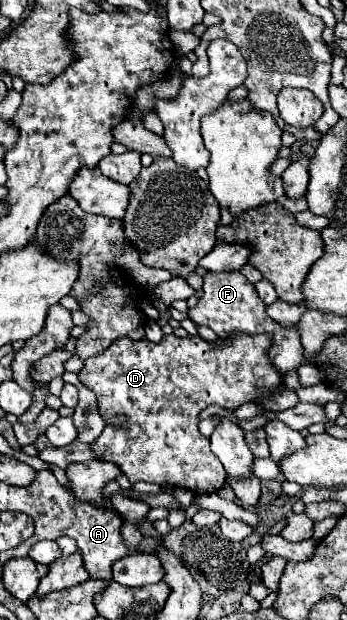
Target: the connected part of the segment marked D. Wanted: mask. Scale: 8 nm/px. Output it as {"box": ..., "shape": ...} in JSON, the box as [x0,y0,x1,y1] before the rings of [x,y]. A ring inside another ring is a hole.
{"box":[77,335,283,495],"shape":[[[165,335],[159,343],[151,343],[147,339],[113,341],[99,355],[85,359],[83,369],[77,373],[79,381],[95,393],[99,415],[105,421],[105,429],[91,443],[91,449],[97,453],[99,459],[117,463],[131,483],[167,483],[173,487],[183,487],[195,495],[217,493],[225,485],[227,473],[219,459],[209,451],[209,439],[203,437],[197,429],[199,413],[209,405],[219,405],[233,411],[241,403],[253,401],[257,387],[273,391],[283,383],[283,379],[279,379],[279,371],[275,371],[275,367],[271,367],[267,359],[269,339],[271,335],[235,335],[227,341],[217,339],[215,343],[209,343],[201,337],[179,339],[175,335]],[[119,415],[127,419],[125,425],[111,425],[111,421]]]}

